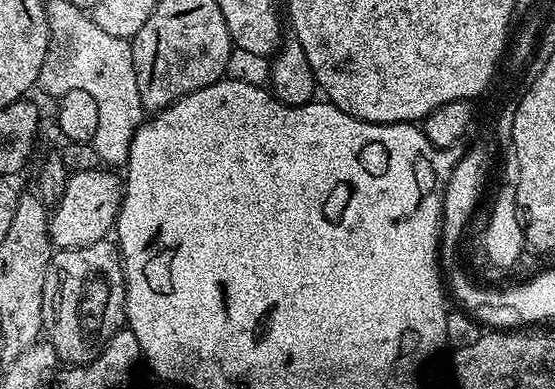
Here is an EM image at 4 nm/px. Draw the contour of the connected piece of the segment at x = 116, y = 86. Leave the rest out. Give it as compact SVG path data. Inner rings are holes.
M94 25L82 30L74 41L66 63L66 89L78 88L89 93L98 106L98 128L91 146L105 166L125 166L129 159L134 133L144 121L137 75L134 73L133 51L129 40L111 36Z

